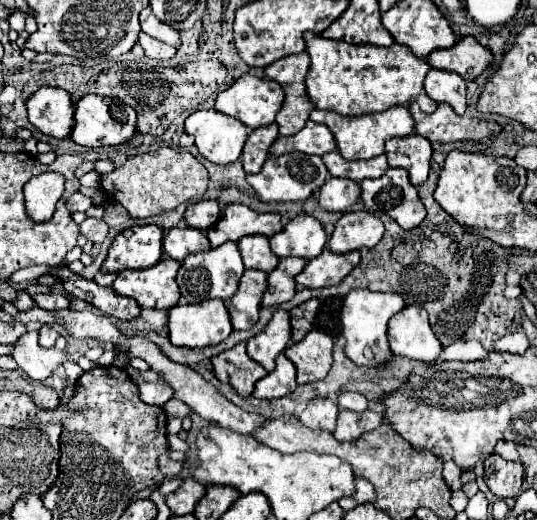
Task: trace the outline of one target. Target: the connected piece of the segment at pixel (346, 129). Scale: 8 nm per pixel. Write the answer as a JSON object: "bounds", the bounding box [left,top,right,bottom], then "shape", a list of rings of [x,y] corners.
{"bounds":[310,106,414,160],"shape":[[[392,106],[386,112],[366,114],[366,116],[358,116],[358,118],[340,116],[336,112],[328,112],[328,110],[312,110],[310,120],[318,122],[318,124],[326,124],[332,130],[336,144],[338,144],[338,152],[346,160],[370,160],[374,156],[380,156],[380,154],[384,154],[384,142],[388,138],[406,136],[406,134],[412,134],[412,130],[414,130],[414,120],[406,106]]]}

